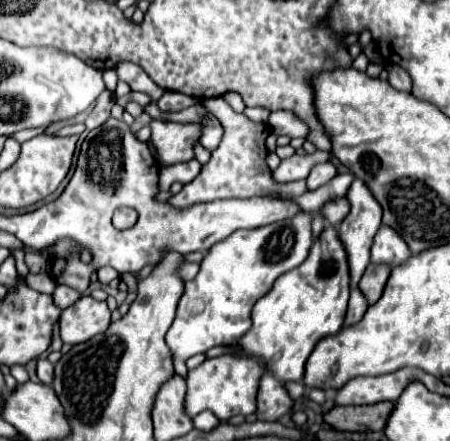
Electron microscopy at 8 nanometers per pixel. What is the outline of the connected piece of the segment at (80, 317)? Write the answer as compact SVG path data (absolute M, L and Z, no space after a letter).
M91 295L79 297L59 317L59 333L63 343L77 345L103 333L109 327L111 311L105 301L97 301Z

